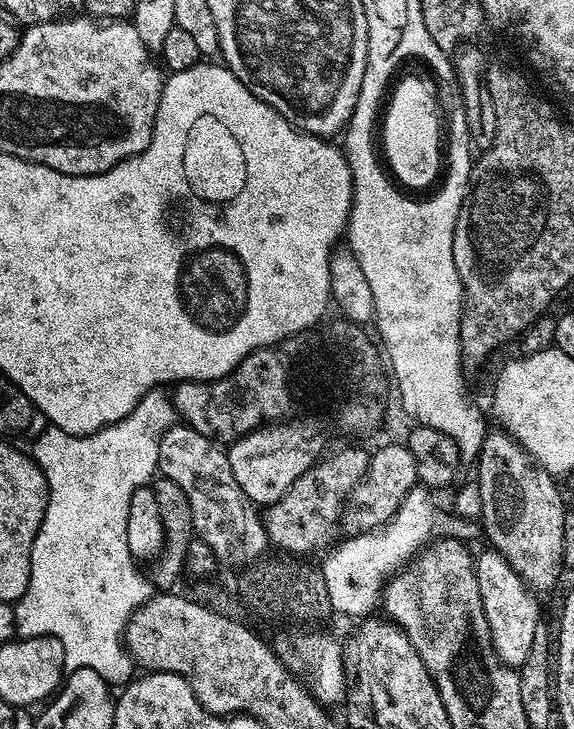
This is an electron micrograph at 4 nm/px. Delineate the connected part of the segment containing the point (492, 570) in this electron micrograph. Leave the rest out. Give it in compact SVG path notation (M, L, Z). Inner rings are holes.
M495 550L487 551L475 557L482 610L486 610L486 622L490 626L490 638L498 658L502 658L502 662L512 668L519 669L526 662L526 654L530 654L534 630L538 630L542 622L540 604L536 601L537 593L525 584L523 578L512 569L510 562Z

